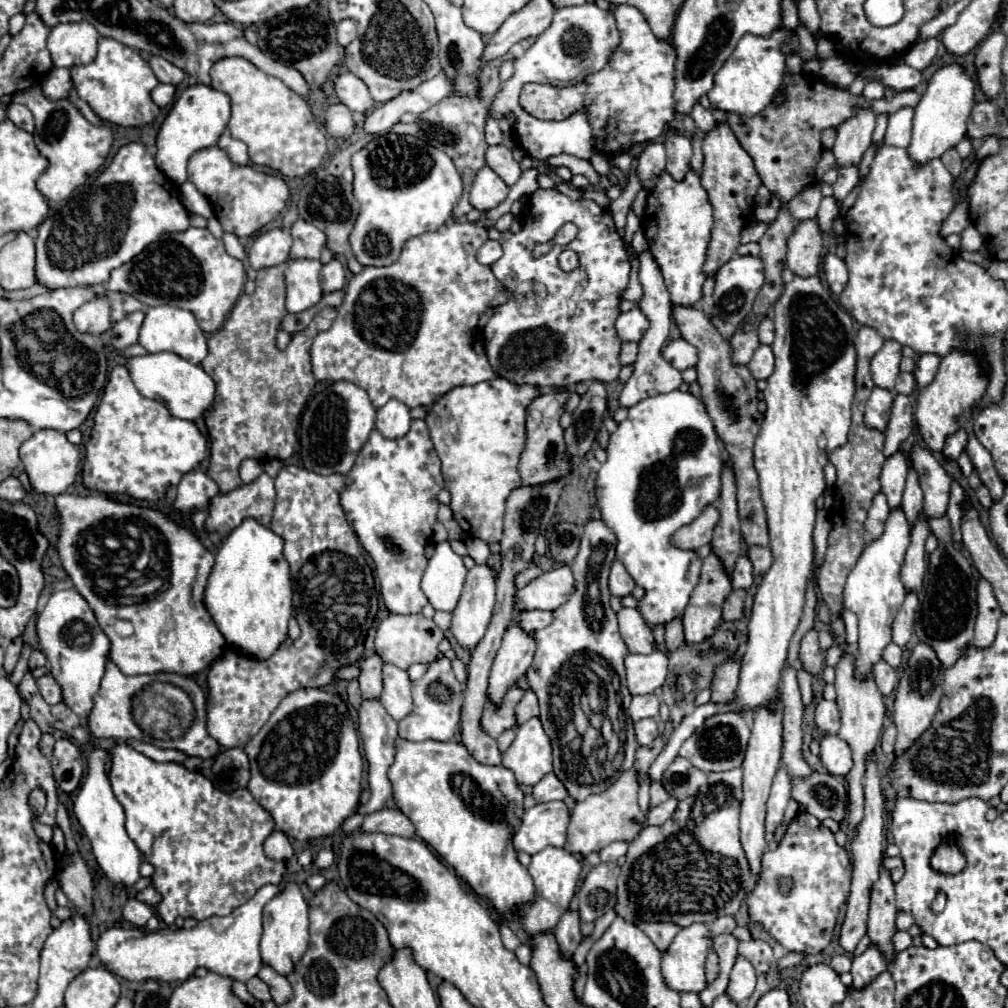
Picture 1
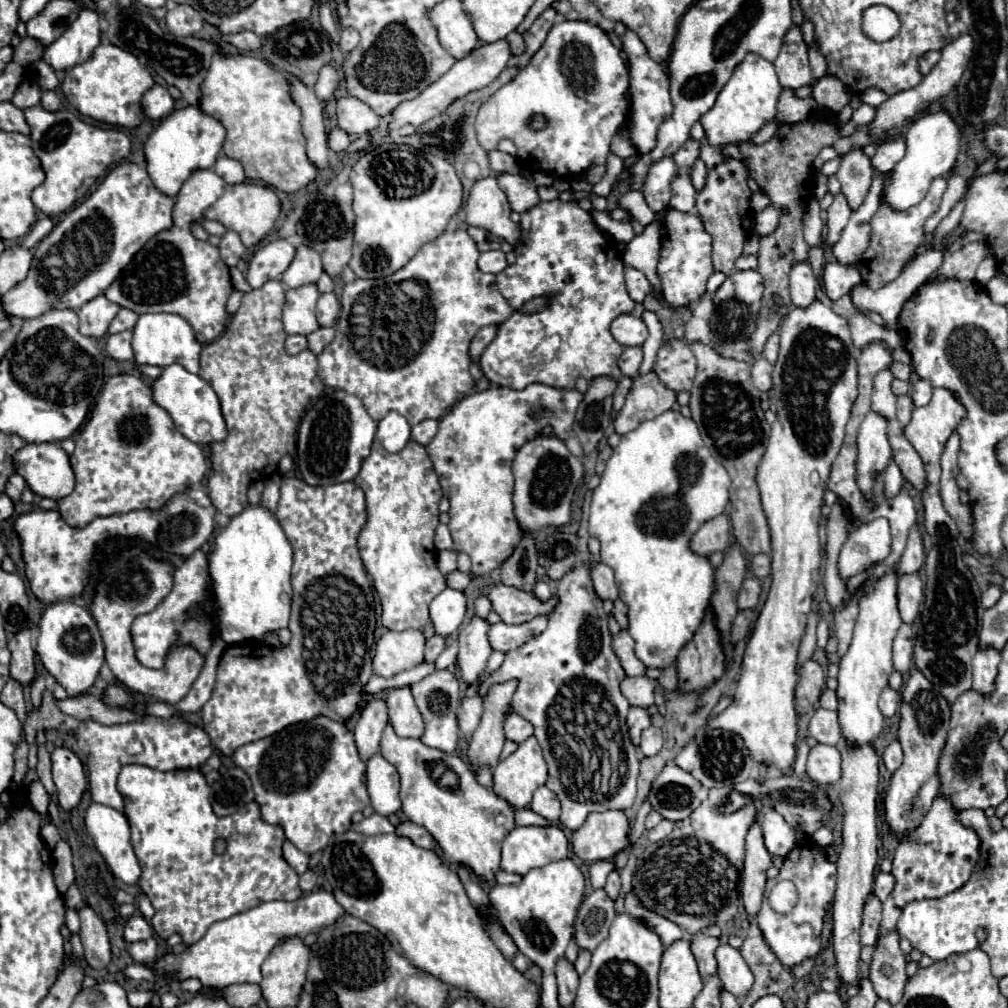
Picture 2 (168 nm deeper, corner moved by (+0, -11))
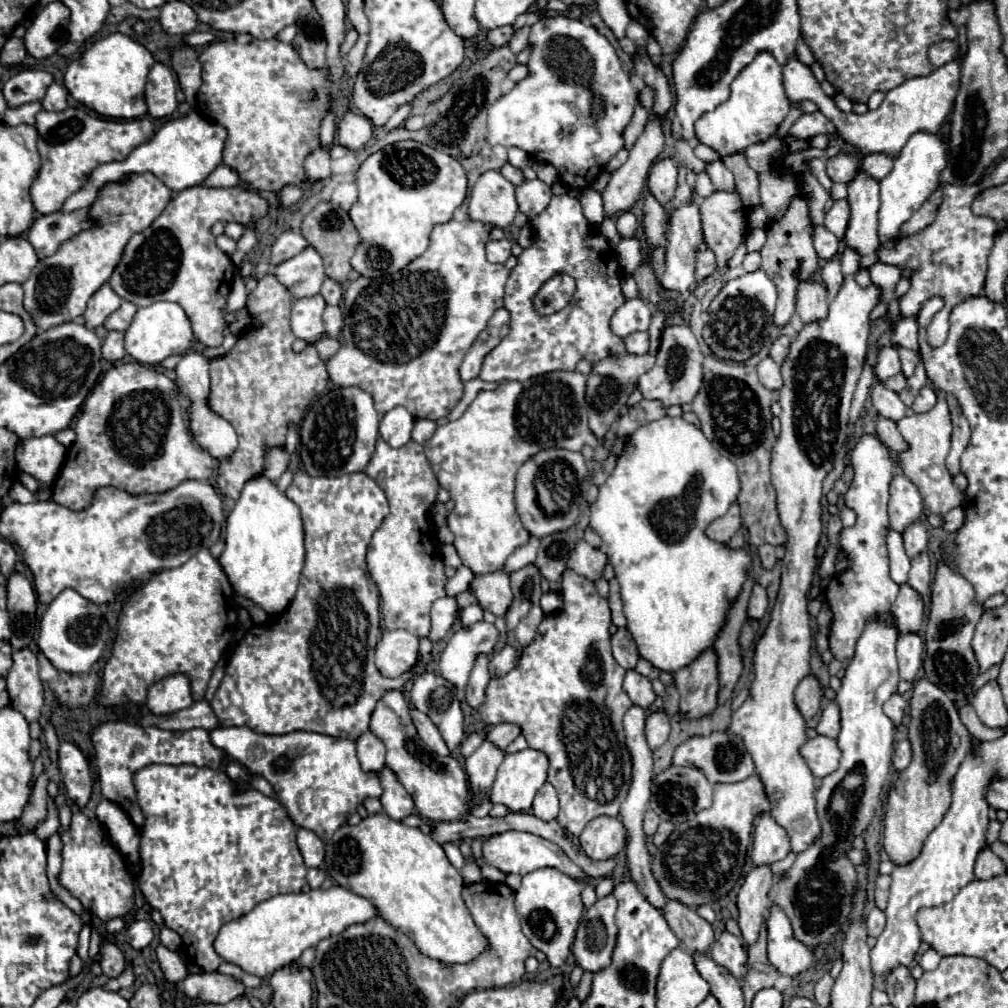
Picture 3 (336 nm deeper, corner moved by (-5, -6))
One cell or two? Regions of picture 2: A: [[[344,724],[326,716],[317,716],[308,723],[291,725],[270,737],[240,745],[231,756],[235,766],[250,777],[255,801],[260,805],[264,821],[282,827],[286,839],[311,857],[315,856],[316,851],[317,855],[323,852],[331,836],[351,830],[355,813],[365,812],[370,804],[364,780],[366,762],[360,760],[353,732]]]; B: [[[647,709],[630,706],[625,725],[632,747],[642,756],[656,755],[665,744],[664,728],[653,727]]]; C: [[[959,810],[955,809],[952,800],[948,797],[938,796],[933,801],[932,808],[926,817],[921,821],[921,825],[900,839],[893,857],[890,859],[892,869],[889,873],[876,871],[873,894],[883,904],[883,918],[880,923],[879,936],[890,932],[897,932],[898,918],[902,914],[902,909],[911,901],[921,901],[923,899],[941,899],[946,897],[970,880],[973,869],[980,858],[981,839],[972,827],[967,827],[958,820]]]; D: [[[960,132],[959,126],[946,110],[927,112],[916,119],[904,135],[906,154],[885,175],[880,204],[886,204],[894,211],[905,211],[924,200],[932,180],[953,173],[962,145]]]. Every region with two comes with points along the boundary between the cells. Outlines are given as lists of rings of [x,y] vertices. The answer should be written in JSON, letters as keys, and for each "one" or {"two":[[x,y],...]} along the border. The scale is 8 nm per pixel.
{"A":"one","B":{"two":[[651,726],[647,726],[640,733],[638,750]]},"C":{"two":[[891,872],[894,883],[883,904]]},"D":"one"}

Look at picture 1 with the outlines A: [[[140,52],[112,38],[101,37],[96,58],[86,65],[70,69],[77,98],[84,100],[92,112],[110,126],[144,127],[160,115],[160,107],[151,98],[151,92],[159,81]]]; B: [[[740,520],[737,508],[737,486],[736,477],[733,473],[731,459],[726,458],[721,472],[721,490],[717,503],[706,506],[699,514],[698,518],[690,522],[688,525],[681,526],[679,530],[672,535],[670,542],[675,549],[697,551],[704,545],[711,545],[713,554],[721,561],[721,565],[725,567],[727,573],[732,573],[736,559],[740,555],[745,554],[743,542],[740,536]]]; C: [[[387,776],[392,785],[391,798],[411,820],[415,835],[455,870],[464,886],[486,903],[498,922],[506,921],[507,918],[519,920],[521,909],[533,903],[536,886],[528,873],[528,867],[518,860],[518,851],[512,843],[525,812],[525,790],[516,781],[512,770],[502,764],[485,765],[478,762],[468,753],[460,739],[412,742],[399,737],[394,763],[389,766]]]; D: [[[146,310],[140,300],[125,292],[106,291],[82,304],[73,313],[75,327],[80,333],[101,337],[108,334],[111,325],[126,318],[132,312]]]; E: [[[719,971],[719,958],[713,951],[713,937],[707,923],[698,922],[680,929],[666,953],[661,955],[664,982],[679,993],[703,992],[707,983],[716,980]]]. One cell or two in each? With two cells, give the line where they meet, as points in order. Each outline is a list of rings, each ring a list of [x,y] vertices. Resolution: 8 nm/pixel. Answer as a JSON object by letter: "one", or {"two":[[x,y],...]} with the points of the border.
{"A":"one","B":{"two":[[714,504],[719,518],[712,530],[711,544]]},"C":"one","D":{"two":[[106,294],[110,310],[110,321],[112,323]]},"E":{"two":[[712,951],[707,955],[704,962],[704,975],[707,982]]}}

